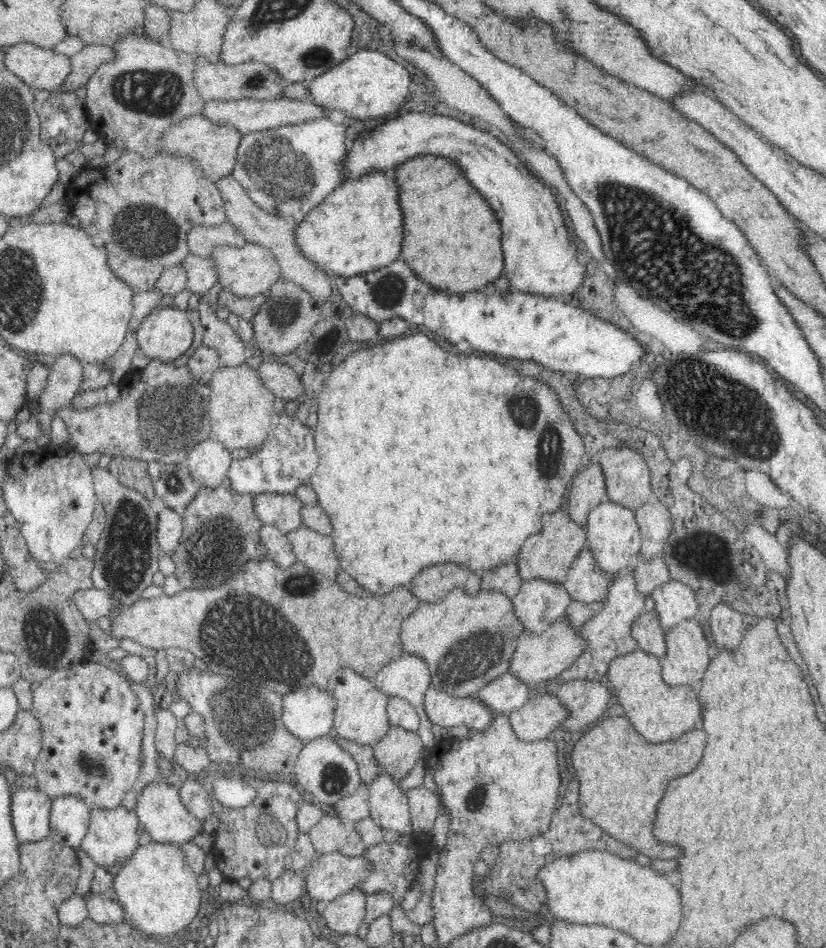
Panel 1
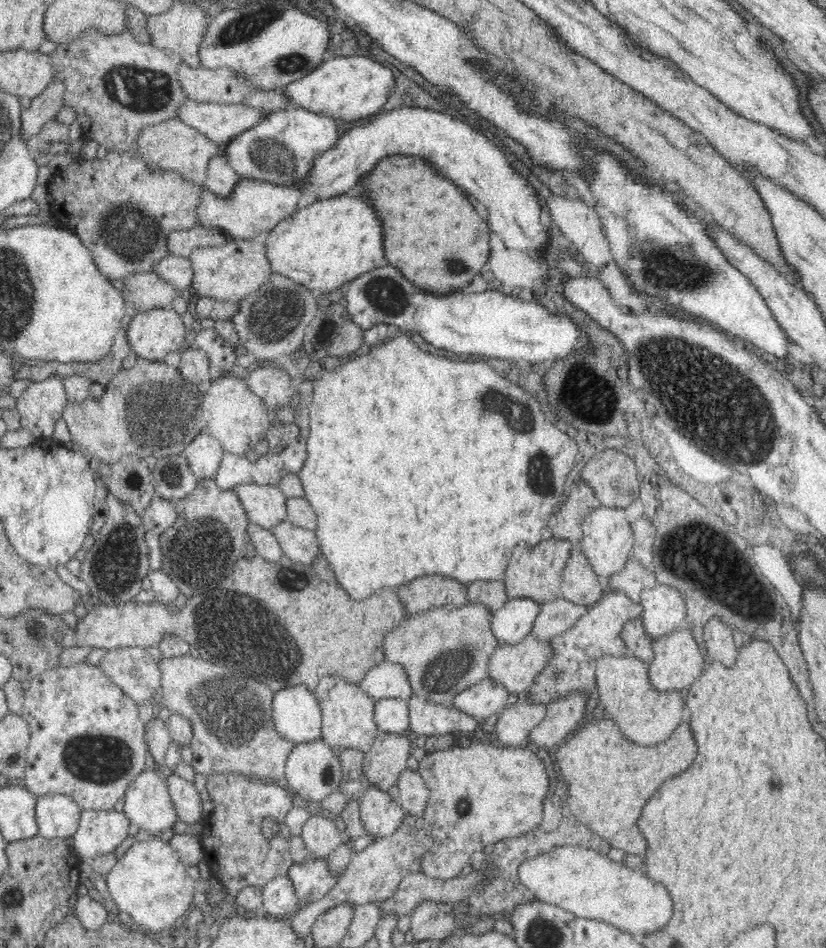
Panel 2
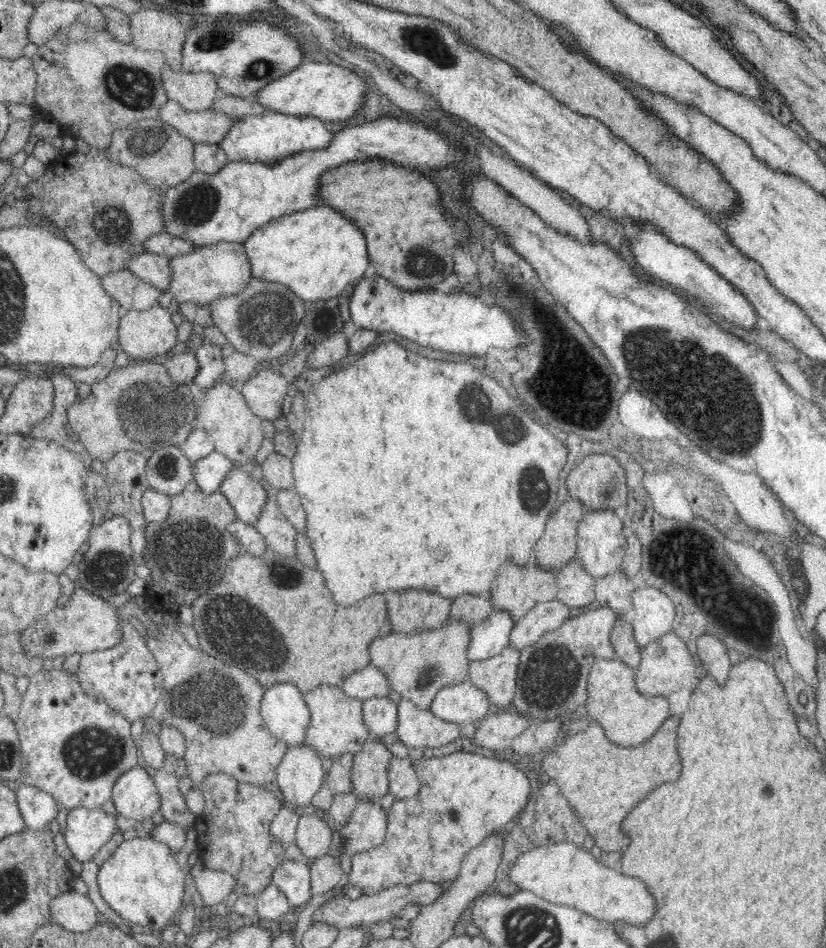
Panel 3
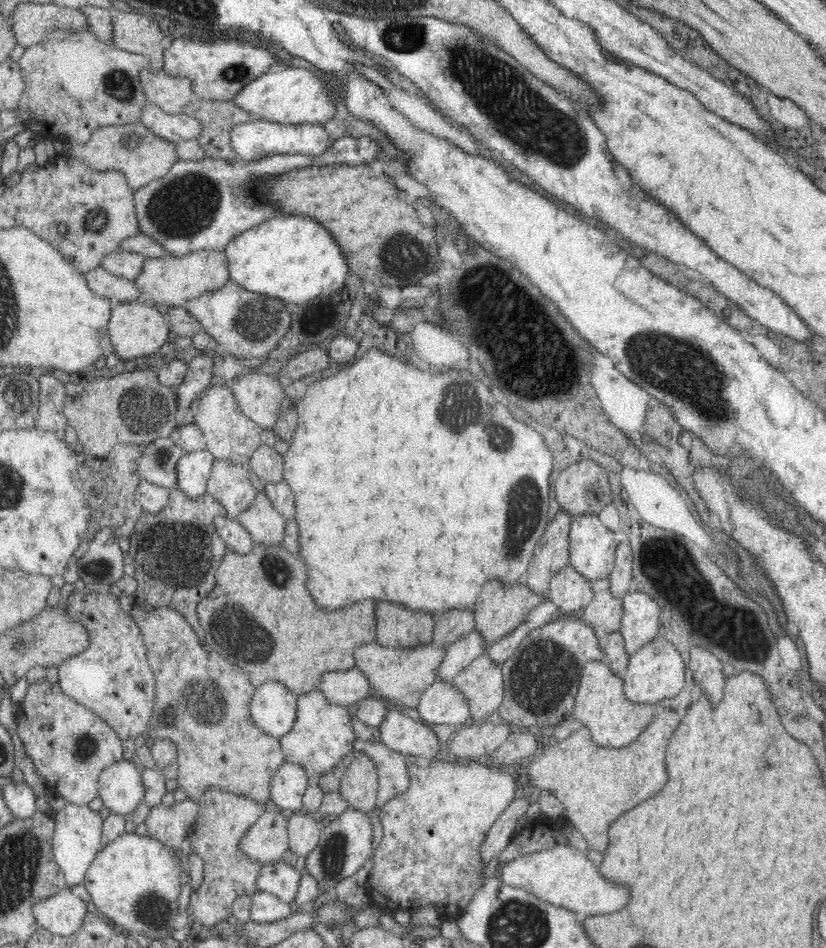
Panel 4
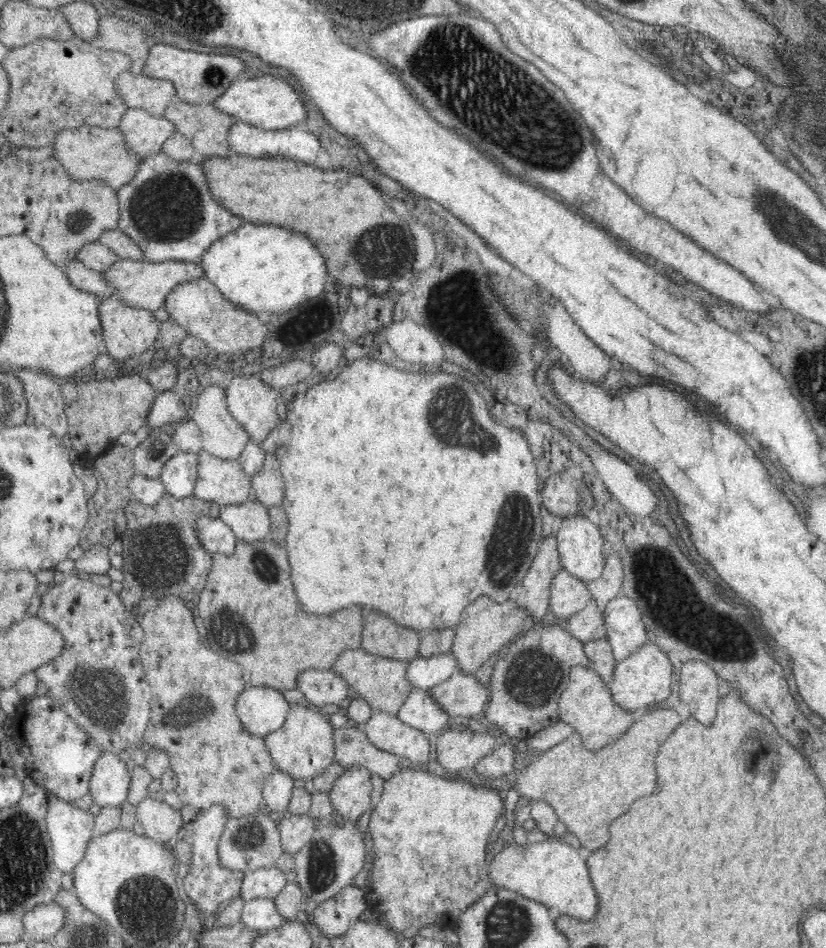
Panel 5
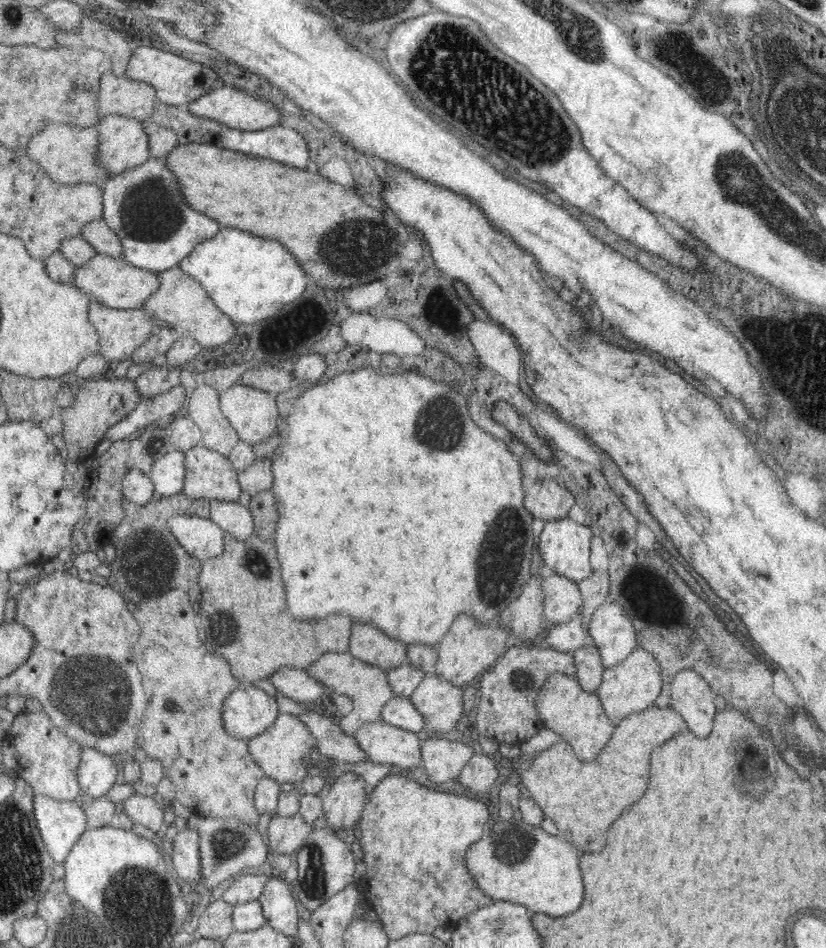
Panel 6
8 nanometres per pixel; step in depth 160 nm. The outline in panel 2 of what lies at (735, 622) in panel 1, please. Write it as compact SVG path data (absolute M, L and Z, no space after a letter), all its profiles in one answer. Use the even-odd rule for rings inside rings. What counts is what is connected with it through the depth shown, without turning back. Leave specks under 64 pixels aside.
M712 617L703 627L703 639L711 660L720 661L725 667L731 667L739 651L734 643L732 628L720 617Z

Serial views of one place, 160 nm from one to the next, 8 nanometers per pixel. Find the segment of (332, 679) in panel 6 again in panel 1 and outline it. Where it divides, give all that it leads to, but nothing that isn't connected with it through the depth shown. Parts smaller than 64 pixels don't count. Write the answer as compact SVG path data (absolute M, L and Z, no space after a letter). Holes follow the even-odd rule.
M456 587L440 602L420 602L417 609L401 622L399 637L401 642L403 642L404 654L416 655L428 663L428 669L430 669L430 674L432 676L431 688L438 689L439 692L447 693L449 696L473 697L474 694L480 692L486 684L489 684L489 681L496 680L497 677L504 675L504 673L508 673L508 664L510 664L510 660L512 660L512 656L514 656L516 652L516 638L523 633L522 630L524 630L524 625L522 625L522 621L516 617L516 611L514 611L514 607L512 607L512 599L502 594L502 591L486 588L481 589L481 591L477 592L475 595L468 595L468 593L464 591L464 587Z

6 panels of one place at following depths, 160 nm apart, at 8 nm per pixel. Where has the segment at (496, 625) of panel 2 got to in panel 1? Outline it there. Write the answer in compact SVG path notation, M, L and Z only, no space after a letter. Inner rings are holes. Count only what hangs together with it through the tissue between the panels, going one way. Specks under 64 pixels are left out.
M532 579L523 583L512 607L524 625L522 632L541 633L564 615L572 601L563 583Z

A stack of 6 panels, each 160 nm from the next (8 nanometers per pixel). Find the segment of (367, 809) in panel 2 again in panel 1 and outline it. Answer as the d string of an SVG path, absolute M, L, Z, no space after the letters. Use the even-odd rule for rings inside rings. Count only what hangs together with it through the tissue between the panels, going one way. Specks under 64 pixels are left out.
M386 772L377 774L375 779L368 784L368 792L370 818L382 830L400 834L412 833L408 797L392 775Z

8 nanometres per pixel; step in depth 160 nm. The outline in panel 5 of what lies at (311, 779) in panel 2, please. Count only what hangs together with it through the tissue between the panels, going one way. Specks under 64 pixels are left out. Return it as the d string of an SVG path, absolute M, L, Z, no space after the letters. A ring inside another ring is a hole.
M278 768L268 776L264 782L262 797L264 797L266 809L271 815L275 817L287 815L292 788L293 778Z

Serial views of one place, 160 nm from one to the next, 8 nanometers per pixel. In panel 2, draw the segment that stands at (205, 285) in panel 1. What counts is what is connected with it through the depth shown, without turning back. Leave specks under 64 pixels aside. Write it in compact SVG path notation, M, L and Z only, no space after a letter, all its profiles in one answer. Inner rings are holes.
M169 254L158 264L154 264L155 274L170 282L178 291L190 290L194 279L193 264L188 257Z

